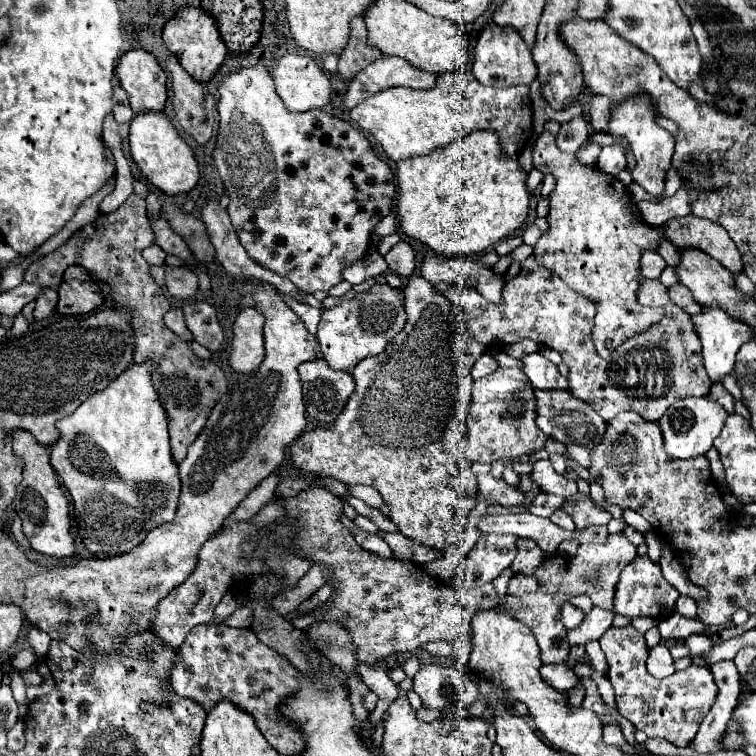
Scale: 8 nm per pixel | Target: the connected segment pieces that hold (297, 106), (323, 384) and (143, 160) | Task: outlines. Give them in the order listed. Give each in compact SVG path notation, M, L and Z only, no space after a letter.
M298 53L284 55L270 73L274 89L288 111L322 109L330 101L330 81L310 57Z
M306 361L300 365L304 383L306 413L318 423L334 423L354 391L354 379L348 371L332 371L326 361Z
M140 113L130 123L130 155L134 163L138 165L140 173L146 177L146 181L162 191L164 195L178 195L188 193L198 183L198 163L194 159L192 149L186 145L186 141L178 135L178 131L172 127L172 123L164 117L164 113Z

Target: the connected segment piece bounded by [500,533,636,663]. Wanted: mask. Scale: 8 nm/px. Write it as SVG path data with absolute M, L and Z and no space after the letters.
M624 533L608 535L606 543L580 545L574 557L558 553L546 555L544 561L538 565L540 569L536 569L532 575L520 573L510 579L504 595L504 605L500 605L500 609L532 629L540 645L544 663L564 663L568 659L570 645L566 639L566 627L560 621L560 609L566 601L570 601L570 595L564 595L566 589L562 589L560 585L582 585L582 593L598 593L598 607L612 609L620 571L634 559L636 547L624 537Z

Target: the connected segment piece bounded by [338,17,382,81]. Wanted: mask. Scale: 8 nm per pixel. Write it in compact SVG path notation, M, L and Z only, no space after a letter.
M356 17L352 21L352 31L350 31L350 45L346 45L344 53L338 59L338 69L344 79L354 79L358 71L362 71L366 65L372 61L380 59L382 53L376 49L370 49L368 41L368 31L364 25L362 17Z

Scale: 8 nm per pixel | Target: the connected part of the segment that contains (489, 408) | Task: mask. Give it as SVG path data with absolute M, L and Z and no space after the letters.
M498 367L490 377L478 379L472 389L472 401L466 417L466 433L472 433L474 443L474 461L492 463L500 459L510 465L516 457L544 449L544 441L548 437L536 429L534 403L528 377L524 377L522 369Z

